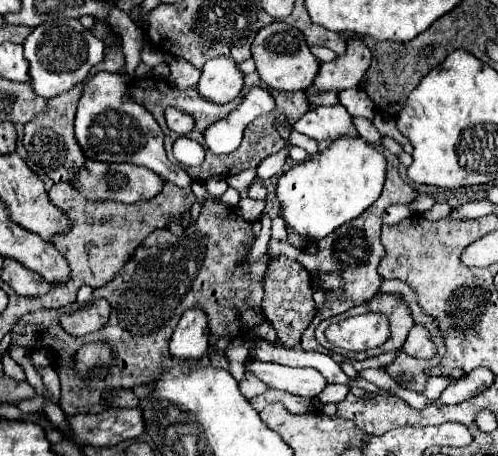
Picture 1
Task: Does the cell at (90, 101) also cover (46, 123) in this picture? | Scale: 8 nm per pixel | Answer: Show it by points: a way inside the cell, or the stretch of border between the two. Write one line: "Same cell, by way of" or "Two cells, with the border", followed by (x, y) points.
Two cells, with the border (85, 82), (84, 90), (78, 101), (74, 131), (76, 139), (84, 150), (84, 155), (87, 159)

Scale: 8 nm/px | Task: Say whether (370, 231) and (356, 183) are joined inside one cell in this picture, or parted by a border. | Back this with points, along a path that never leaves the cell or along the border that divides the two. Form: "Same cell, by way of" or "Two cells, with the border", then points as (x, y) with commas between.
Two cells, with the border (315, 243), (330, 235), (332, 231), (339, 229), (340, 225), (349, 223), (352, 219), (359, 217), (378, 200), (385, 185), (388, 167)

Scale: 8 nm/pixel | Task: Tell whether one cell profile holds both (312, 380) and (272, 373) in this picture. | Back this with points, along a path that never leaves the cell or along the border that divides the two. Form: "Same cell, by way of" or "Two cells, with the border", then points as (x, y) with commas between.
Same cell, by way of (312, 379)

